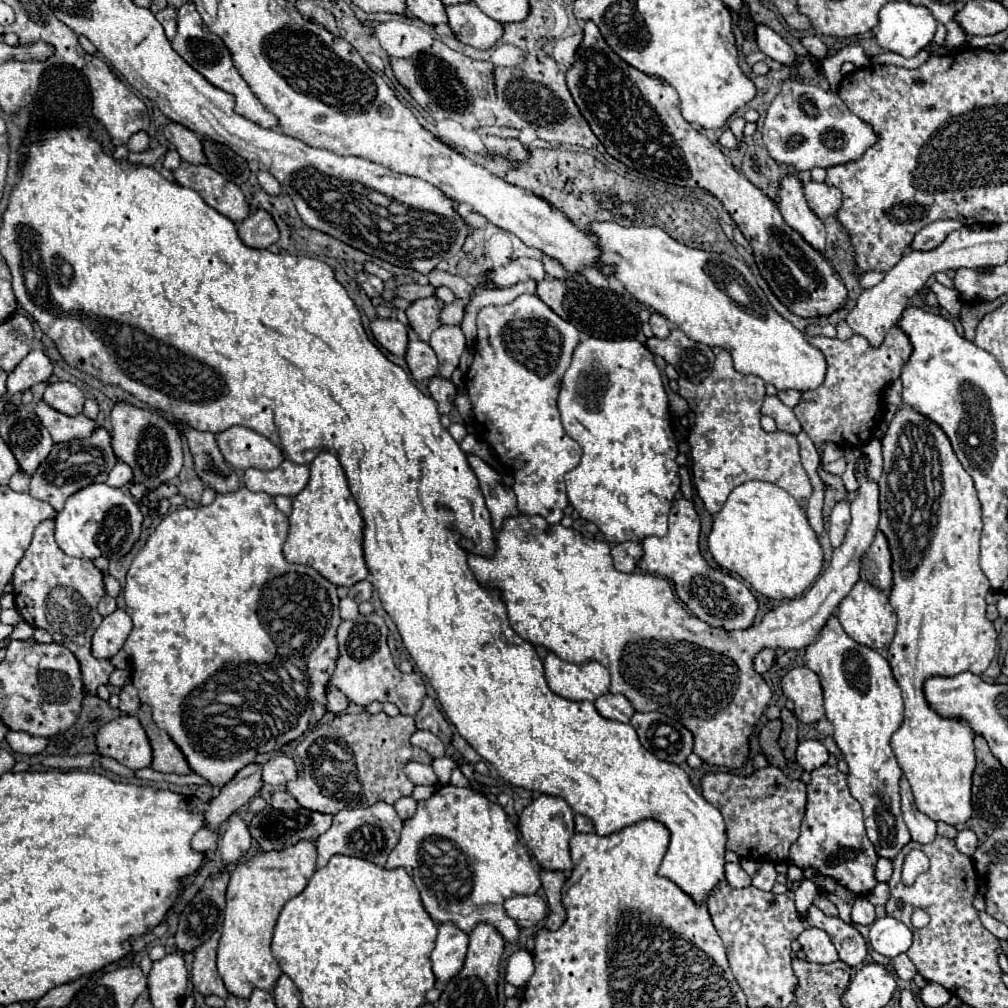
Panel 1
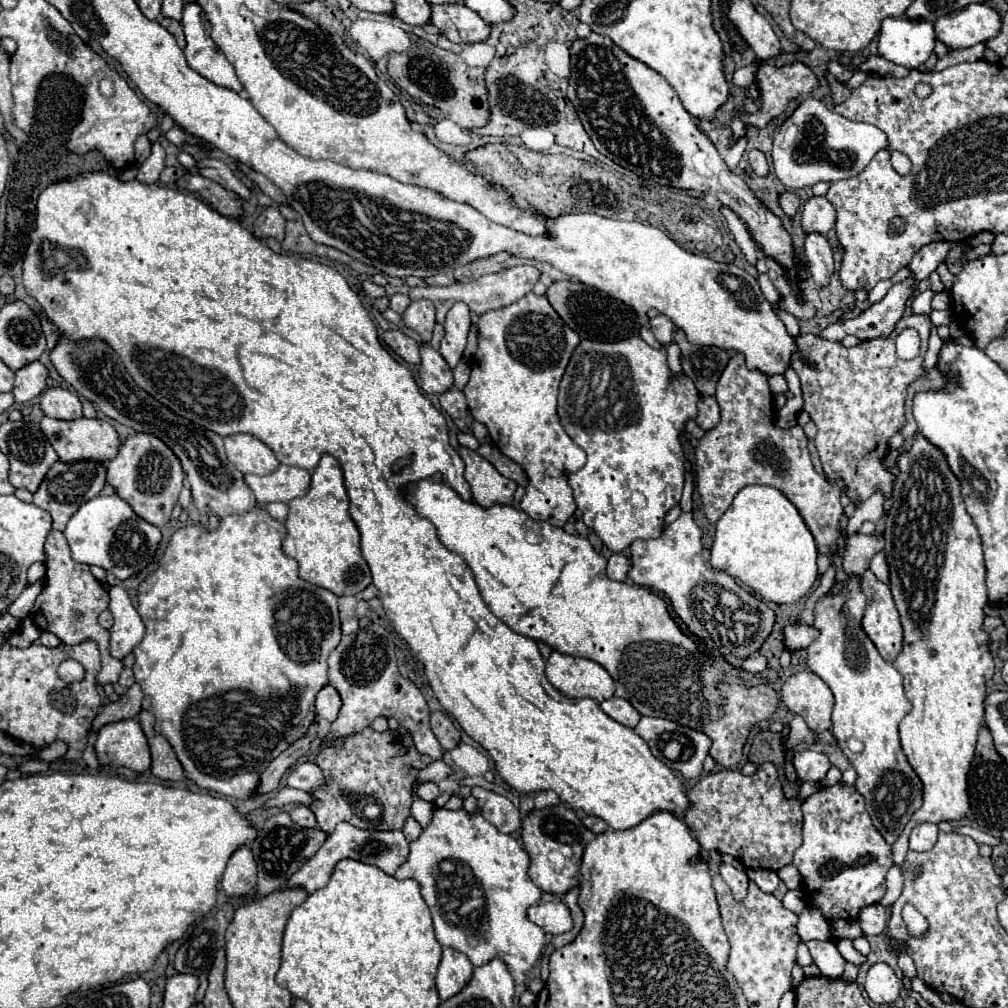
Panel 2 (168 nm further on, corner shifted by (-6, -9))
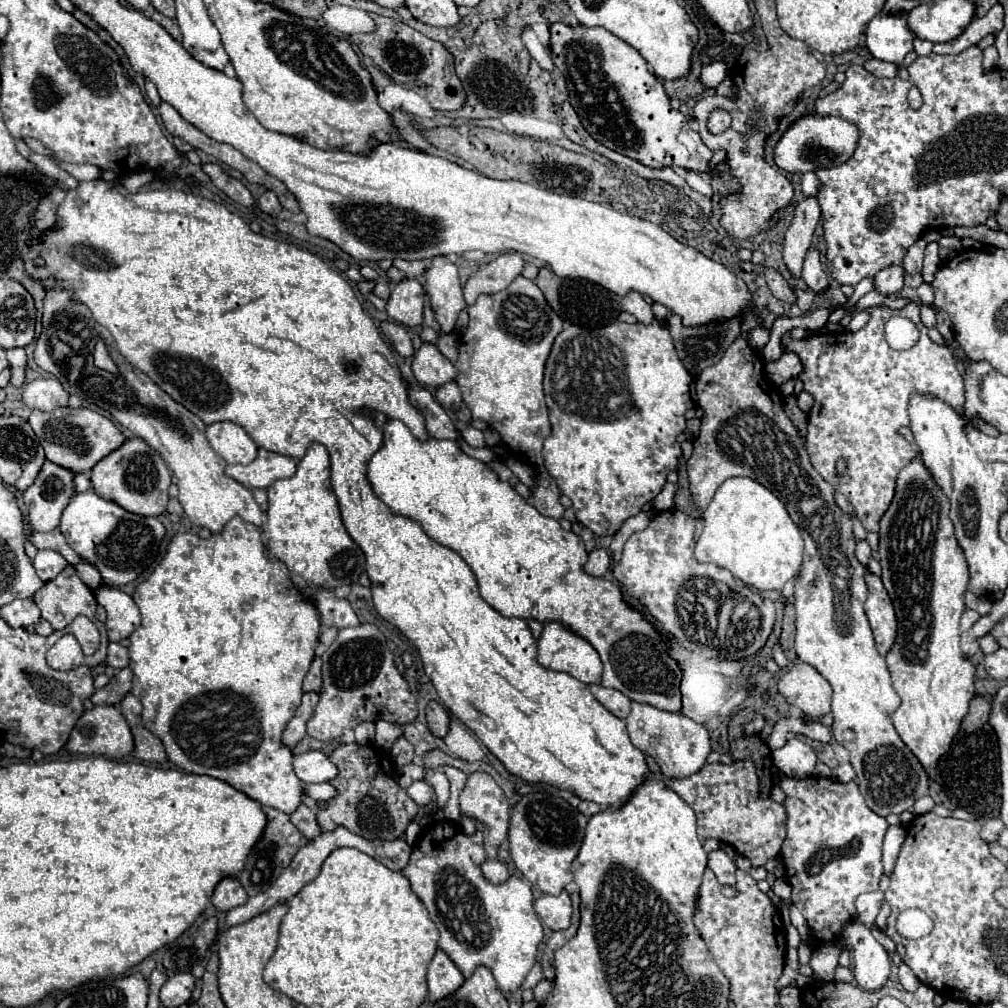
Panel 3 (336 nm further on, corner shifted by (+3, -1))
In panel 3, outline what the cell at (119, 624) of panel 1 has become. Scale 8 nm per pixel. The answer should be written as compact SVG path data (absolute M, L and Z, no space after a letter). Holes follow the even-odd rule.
M102 584L96 590L98 604L104 606L108 618L106 618L106 630L110 642L120 642L122 638L128 638L140 624L140 612L134 600L120 592L118 588L110 588Z

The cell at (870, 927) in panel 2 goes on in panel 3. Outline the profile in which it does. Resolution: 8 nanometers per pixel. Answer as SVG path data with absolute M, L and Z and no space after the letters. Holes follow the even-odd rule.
M876 890L876 892L868 892L868 894L860 894L858 900L856 900L856 910L858 910L858 920L866 926L872 926L876 916L878 916L878 910L880 910L880 904L884 900L884 892Z

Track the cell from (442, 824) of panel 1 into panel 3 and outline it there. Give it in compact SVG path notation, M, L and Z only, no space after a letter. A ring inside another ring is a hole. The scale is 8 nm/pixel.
M440 820L426 828L426 832L422 832L402 874L410 880L414 894L418 894L418 898L424 902L432 922L440 930L438 946L454 960L454 964L458 964L462 974L468 978L476 966L488 966L494 972L498 988L504 992L514 992L516 988L520 988L526 974L534 966L538 944L542 942L544 932L536 912L532 910L532 886L516 874L510 874L502 884L492 884L484 878L482 872L482 864L486 862L486 858L484 836L480 830L476 830L474 834L464 834L454 822Z

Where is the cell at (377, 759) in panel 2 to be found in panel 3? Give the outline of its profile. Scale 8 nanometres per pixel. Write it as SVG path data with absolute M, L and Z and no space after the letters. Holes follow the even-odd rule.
M340 744L332 754L330 762L338 768L338 776L330 780L338 794L326 802L326 806L318 806L316 820L322 830L334 830L336 826L346 826L350 832L362 834L364 838L380 838L394 840L398 838L408 822L412 822L418 814L418 806L406 790L398 784L392 768L384 768L380 760L374 756L372 746L362 744Z

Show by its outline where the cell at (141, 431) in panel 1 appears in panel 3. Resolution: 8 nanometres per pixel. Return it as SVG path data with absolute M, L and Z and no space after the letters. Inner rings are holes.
M130 438L92 468L90 480L96 494L120 504L124 510L140 516L160 516L168 504L172 474L154 448L150 448L142 438Z

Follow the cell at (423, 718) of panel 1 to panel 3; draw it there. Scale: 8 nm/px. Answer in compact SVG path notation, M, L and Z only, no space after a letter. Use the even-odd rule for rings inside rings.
M428 702L428 706L426 706L426 722L428 722L428 728L430 728L430 732L434 736L444 738L446 732L448 732L450 716L438 702Z

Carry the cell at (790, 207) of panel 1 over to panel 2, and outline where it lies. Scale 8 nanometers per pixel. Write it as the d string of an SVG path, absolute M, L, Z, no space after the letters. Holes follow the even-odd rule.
M807 234L805 236L805 254L809 262L809 272L817 286L827 286L833 276L833 252L825 236Z

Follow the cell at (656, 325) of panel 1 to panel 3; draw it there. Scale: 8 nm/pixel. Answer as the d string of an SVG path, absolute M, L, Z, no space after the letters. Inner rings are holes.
M630 292L622 298L622 308L626 312L630 312L632 316L636 316L638 322L642 324L652 324L654 320L654 314L652 314L652 306L650 302L646 302L646 298L638 292Z

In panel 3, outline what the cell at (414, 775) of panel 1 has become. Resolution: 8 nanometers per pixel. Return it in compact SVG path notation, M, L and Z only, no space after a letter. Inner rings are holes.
M418 780L418 782L414 782L414 784L408 788L408 796L410 796L418 806L426 806L426 804L432 802L434 792L432 792L432 786L430 786L426 780Z

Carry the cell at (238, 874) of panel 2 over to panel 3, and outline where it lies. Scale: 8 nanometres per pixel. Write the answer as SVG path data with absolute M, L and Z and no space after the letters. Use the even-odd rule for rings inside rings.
M224 876L216 890L214 890L214 896L212 896L212 904L218 908L218 910L232 910L240 904L244 904L248 900L248 894L246 890L242 888L240 880L238 878L230 878L230 876Z

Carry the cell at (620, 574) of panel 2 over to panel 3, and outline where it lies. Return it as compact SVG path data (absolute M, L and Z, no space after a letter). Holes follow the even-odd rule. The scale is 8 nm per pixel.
M600 548L600 550L592 550L592 552L590 552L590 558L588 558L584 570L586 570L588 574L592 574L592 576L604 576L604 574L608 572L610 564L612 564L612 560L610 560L608 550Z

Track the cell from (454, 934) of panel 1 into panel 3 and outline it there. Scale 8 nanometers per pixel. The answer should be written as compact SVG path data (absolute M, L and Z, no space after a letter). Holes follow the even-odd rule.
M436 950L430 966L428 966L428 998L430 1002L436 1002L454 990L462 986L462 972L458 966L450 960L450 956L444 950Z

